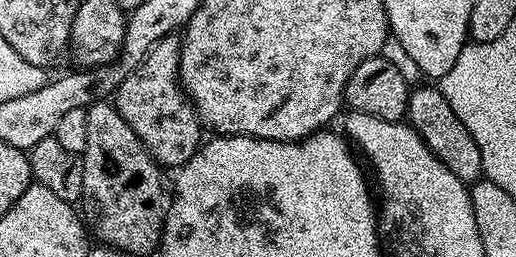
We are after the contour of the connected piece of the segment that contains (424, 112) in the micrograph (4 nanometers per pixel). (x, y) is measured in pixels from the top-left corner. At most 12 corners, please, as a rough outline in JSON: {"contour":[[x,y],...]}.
{"contour":[[414,88],[408,122],[468,185],[481,149],[439,89]]}

